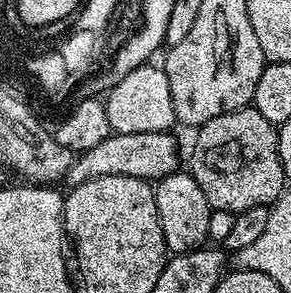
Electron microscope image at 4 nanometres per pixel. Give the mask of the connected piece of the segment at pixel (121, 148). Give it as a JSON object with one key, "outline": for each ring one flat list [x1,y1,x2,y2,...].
{"outline":[[140,132,139,134,115,134,100,140,96,148,81,151,75,157,72,168,64,179,73,188,100,176,136,176,147,180,161,180,175,173,178,166,178,142,170,132]]}

